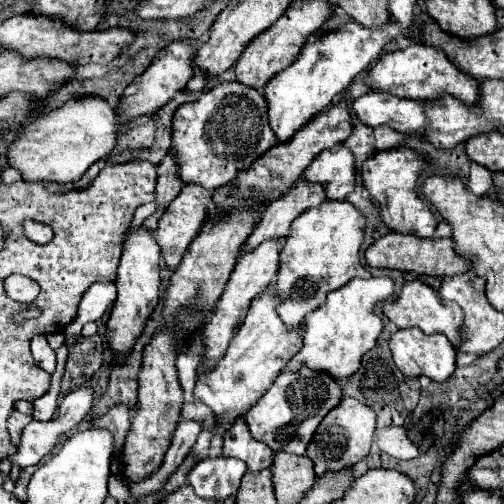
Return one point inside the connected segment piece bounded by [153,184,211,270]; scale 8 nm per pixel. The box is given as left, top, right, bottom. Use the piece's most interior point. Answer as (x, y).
(181, 222)

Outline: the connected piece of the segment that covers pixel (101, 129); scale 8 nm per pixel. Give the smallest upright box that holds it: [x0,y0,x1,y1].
[7,98,117,184]

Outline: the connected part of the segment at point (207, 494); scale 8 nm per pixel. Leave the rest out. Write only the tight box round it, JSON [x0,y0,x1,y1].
[189,458,247,502]

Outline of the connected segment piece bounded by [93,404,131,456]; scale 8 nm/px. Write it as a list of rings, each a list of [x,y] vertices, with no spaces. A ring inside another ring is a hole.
[[[117,404],[105,416],[101,416],[99,420],[95,420],[93,426],[95,428],[105,428],[105,430],[113,432],[113,440],[115,440],[115,452],[113,452],[113,456],[115,456],[115,454],[121,452],[123,440],[127,436],[129,426],[131,426],[131,410],[127,406],[123,406],[123,404]]]

